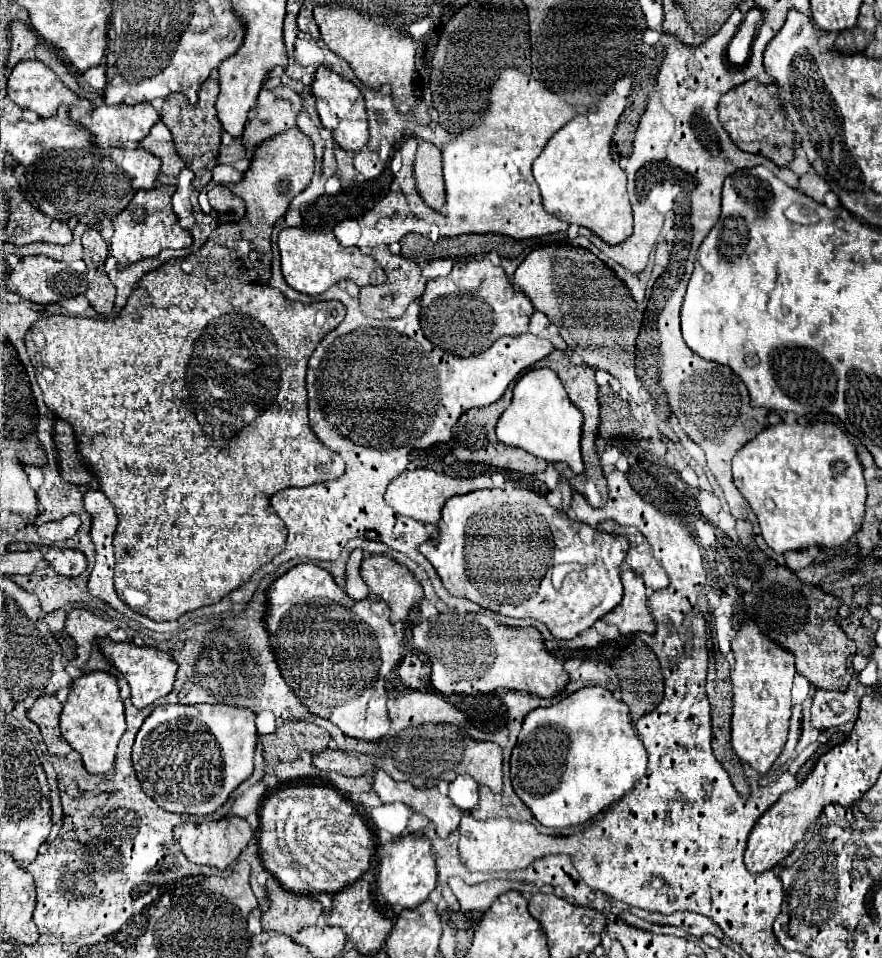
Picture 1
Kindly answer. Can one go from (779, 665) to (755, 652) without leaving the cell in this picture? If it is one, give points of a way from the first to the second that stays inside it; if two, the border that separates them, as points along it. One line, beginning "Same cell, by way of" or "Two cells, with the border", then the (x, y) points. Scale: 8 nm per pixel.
Same cell, by way of (777, 672), (768, 662)

